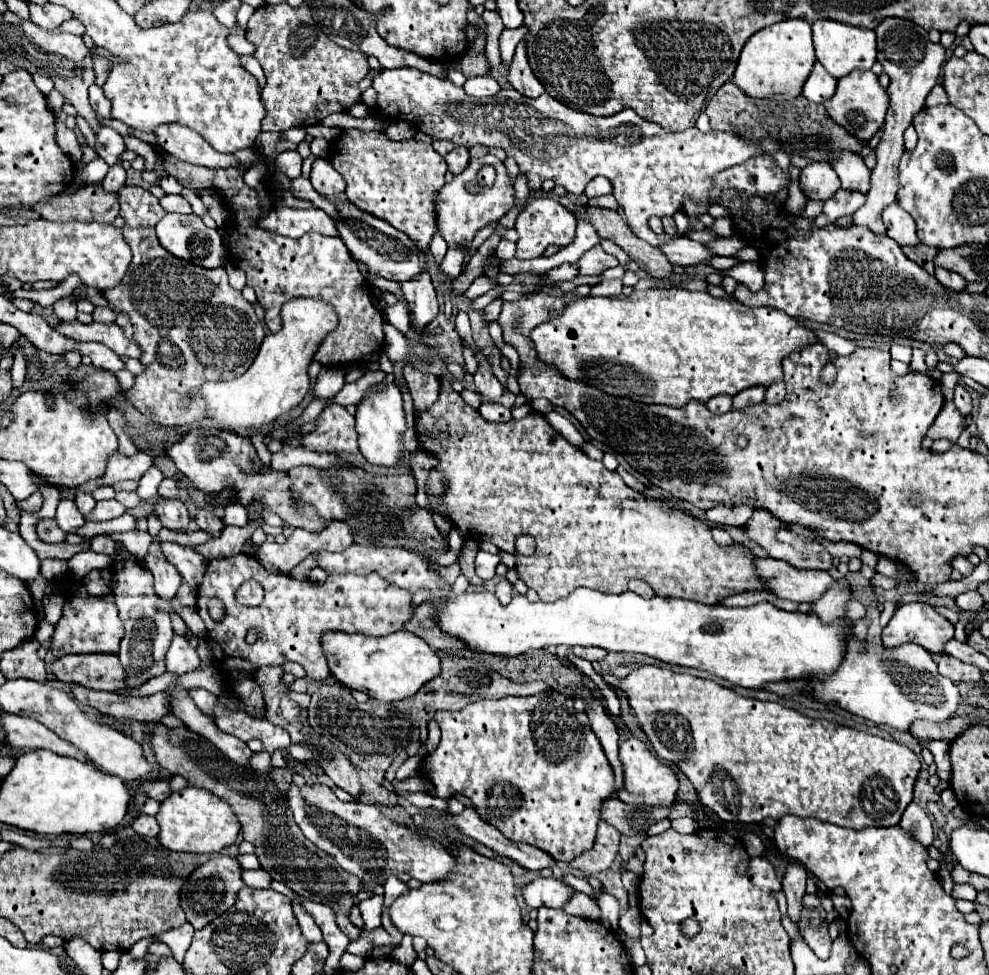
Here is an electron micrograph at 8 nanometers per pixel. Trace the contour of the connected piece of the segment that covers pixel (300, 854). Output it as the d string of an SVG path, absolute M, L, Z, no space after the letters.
M98 713L98 719L120 729L124 735L132 737L138 745L144 745L144 741L148 741L160 767L166 769L168 773L182 775L190 781L190 785L208 789L220 799L228 801L232 811L238 815L244 839L256 845L256 855L260 859L262 869L268 871L272 879L282 881L286 887L290 887L298 895L330 905L334 913L340 917L338 927L346 935L350 935L350 939L356 939L360 935L360 929L350 923L348 913L356 905L354 897L364 889L364 883L354 873L348 873L346 869L342 869L332 855L326 855L326 851L320 851L316 845L312 845L312 841L308 841L304 833L300 831L300 827L294 823L292 811L286 801L288 787L296 773L292 765L284 769L276 769L272 773L254 771L254 769L246 769L232 763L208 739L190 731L188 727L172 729L158 721L140 723L132 719L102 715L102 713Z

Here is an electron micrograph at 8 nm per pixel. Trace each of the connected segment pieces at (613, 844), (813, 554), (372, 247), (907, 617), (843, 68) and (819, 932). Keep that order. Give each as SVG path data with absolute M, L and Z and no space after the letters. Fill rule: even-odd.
M598 823L592 849L582 853L571 864L586 873L602 872L610 868L618 853L621 834L610 823ZM610 833L610 835L606 835Z
M756 509L746 523L746 531L752 541L762 545L770 557L792 563L804 569L830 569L830 553L816 541L804 541L802 537L786 531L780 519L766 509Z
M338 205L338 213L342 217L340 223L336 223L338 227L338 237L344 239L350 255L354 255L354 259L364 261L368 265L370 273L376 273L384 279L392 279L396 283L404 283L414 279L416 275L420 275L420 251L418 247L414 247L414 241L394 229L392 225L388 225L386 221L360 211L354 205Z
M908 603L896 609L894 617L882 631L882 643L896 647L906 641L918 643L930 653L944 653L942 643L954 637L954 625L940 617L926 603Z
M818 19L812 23L812 37L814 37L816 59L836 79L848 75L852 69L870 69L876 61L876 35L872 29L854 27L832 19Z
M804 895L804 903L802 903L804 911L808 915L804 915L798 921L798 929L800 935L804 937L804 941L810 945L810 949L820 957L826 959L830 955L830 937L828 937L828 925L826 925L826 911L820 905L820 897L818 895Z

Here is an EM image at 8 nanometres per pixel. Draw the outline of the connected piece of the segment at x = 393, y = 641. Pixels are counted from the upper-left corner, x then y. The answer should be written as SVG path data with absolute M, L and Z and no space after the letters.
M332 631L322 637L322 647L328 657L330 673L340 683L344 683L348 689L364 691L368 697L376 697L380 701L412 697L424 683L440 675L440 659L436 651L410 631L394 631L384 637Z

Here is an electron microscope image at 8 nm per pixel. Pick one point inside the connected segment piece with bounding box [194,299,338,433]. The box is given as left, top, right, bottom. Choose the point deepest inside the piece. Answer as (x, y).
(277, 381)

